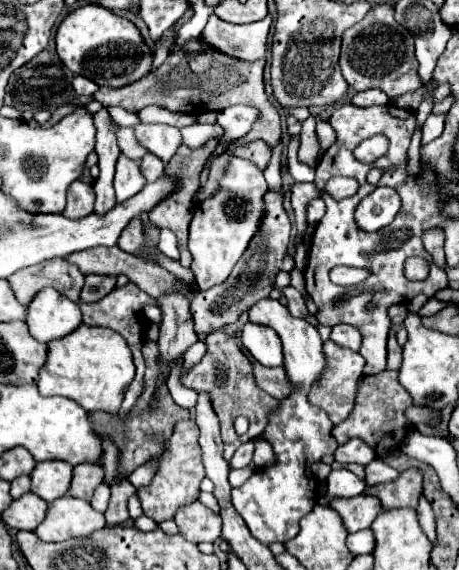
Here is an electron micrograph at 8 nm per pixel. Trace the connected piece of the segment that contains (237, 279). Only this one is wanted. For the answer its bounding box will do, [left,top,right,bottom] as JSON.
[191,188,291,334]

